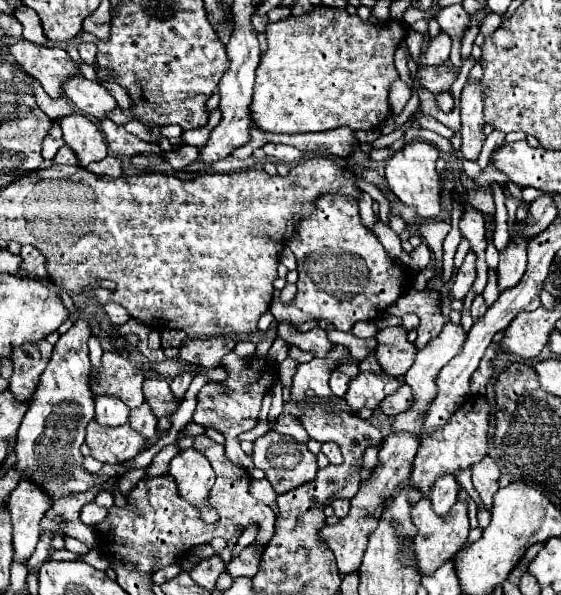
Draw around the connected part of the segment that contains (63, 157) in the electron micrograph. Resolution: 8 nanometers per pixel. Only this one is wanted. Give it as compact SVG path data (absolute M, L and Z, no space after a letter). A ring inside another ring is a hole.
M63 146L63 148L55 154L53 162L55 162L55 164L69 164L69 166L75 166L75 164L77 164L77 158L75 158L75 154L71 154L69 146Z

